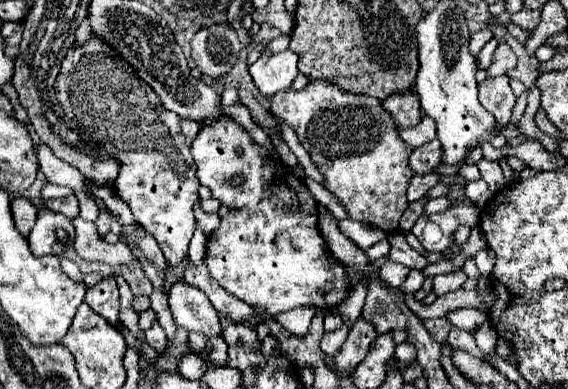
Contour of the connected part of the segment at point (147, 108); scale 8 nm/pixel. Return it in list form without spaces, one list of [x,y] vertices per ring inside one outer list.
[[[93,35],[85,45],[71,49],[65,55],[61,71],[55,79],[55,93],[57,103],[63,107],[65,115],[83,125],[95,143],[107,141],[107,155],[115,157],[121,165],[119,175],[113,181],[113,189],[131,207],[135,221],[157,239],[167,263],[171,267],[185,263],[187,245],[195,233],[193,205],[199,203],[197,167],[189,151],[193,139],[199,133],[199,125],[189,119],[181,119],[173,111],[167,111],[157,99],[155,91],[129,67],[129,63],[125,63],[119,55],[103,53],[101,39]]]

